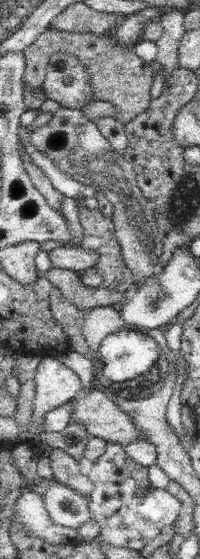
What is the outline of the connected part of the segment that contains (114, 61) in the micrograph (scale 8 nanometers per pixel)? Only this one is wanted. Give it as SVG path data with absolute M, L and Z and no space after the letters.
M48 28L41 33L37 40L24 51L25 70L22 78L24 86L42 88L45 82L45 72L49 58L57 52L66 52L76 56L79 64L86 67L85 74L90 82L91 94L97 100L110 102L116 108L113 116L121 124L126 125L137 114L145 112L150 105L150 88L154 83L155 64L143 61L135 54L134 47L121 47L117 45L113 36L95 35L62 31Z

